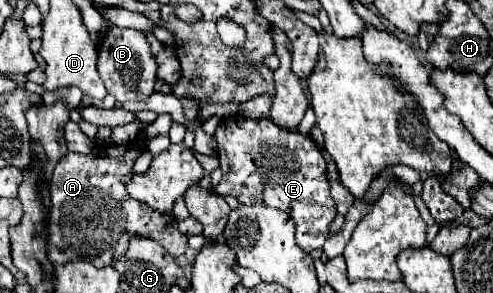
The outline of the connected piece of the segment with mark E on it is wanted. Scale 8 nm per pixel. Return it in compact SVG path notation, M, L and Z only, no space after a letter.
M238 114L234 118L224 118L214 138L218 142L222 168L222 180L216 186L216 194L234 196L240 204L266 204L288 212L296 224L298 246L304 252L322 248L336 210L330 190L326 190L326 162L314 140L304 134L298 138L298 134L290 132L282 136L282 128L274 122L266 118L246 120Z

